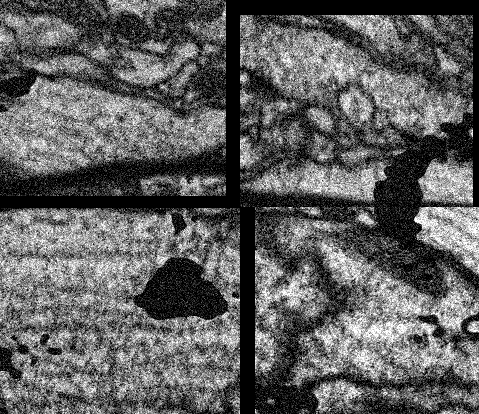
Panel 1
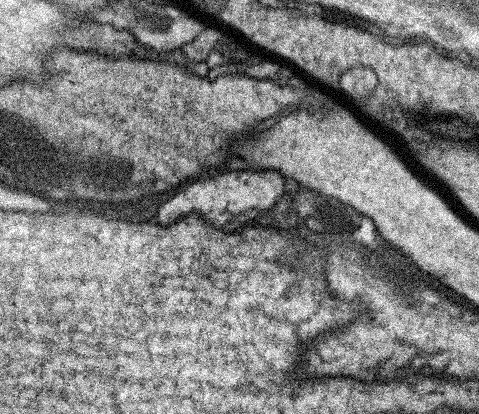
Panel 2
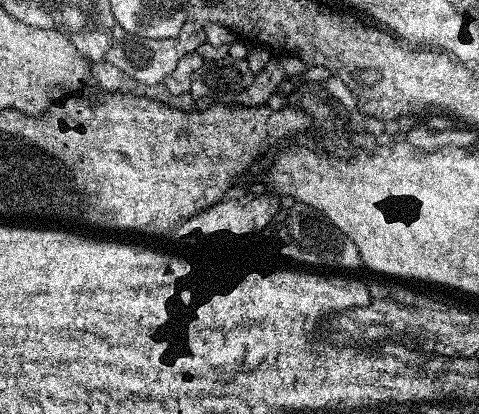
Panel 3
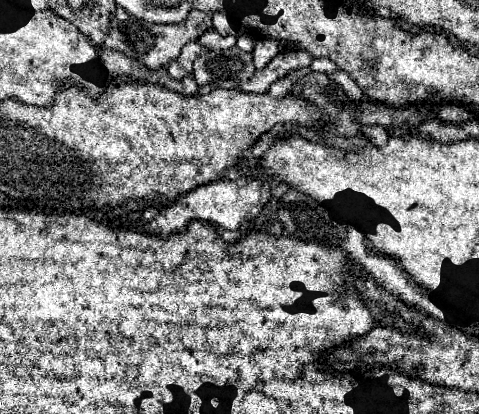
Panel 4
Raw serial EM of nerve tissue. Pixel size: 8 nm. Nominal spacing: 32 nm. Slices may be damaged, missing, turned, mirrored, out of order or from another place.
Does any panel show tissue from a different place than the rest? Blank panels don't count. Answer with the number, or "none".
none

